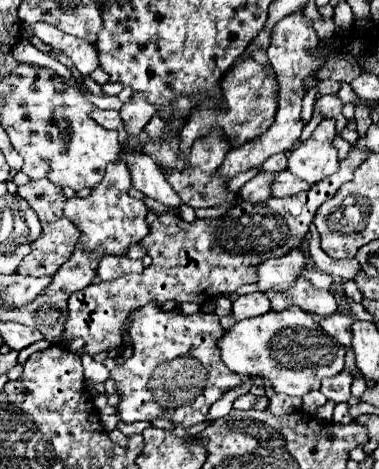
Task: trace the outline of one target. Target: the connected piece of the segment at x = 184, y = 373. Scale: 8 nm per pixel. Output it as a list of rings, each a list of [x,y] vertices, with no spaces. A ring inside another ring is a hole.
[[[153,302],[133,312],[129,326],[133,356],[111,370],[117,392],[123,396],[119,404],[121,420],[129,424],[137,420],[151,422],[155,418],[169,418],[175,426],[183,428],[207,422],[211,404],[227,390],[245,382],[243,376],[229,372],[221,362],[219,348],[215,346],[221,332],[223,328],[217,314],[197,312],[193,316],[175,316]]]

